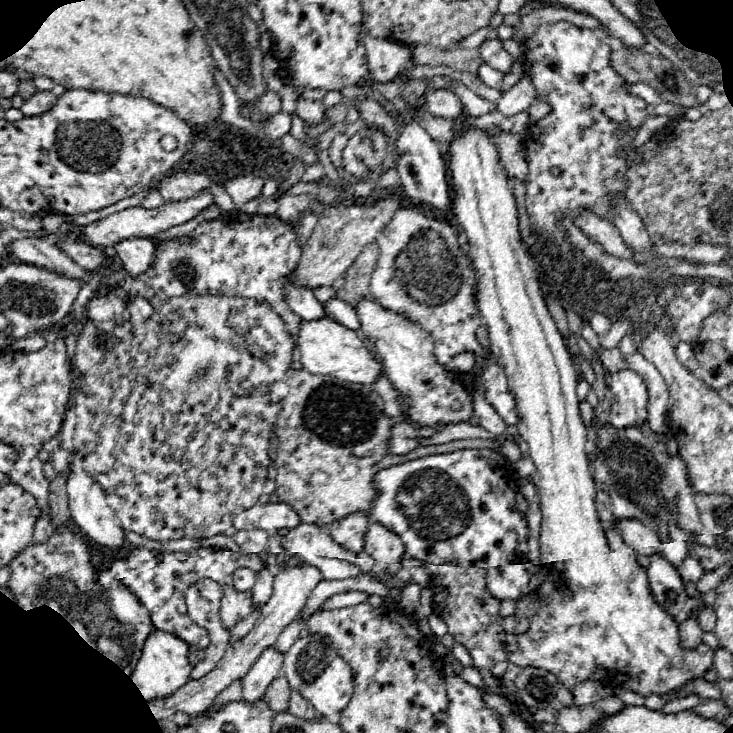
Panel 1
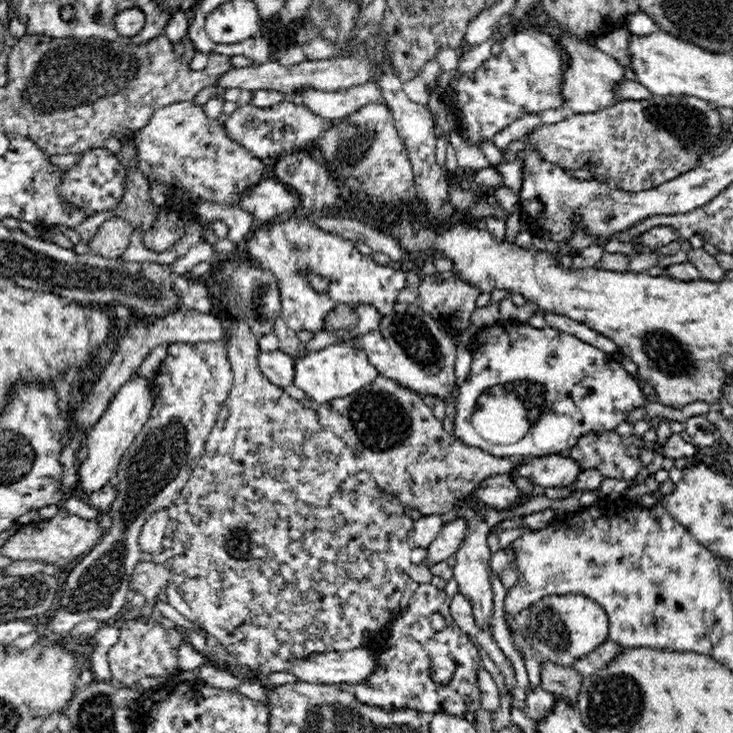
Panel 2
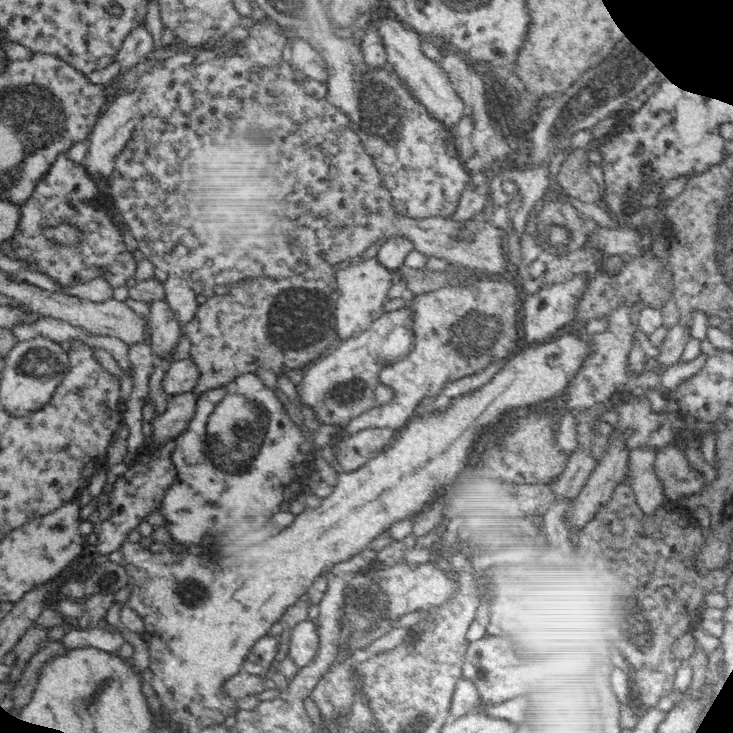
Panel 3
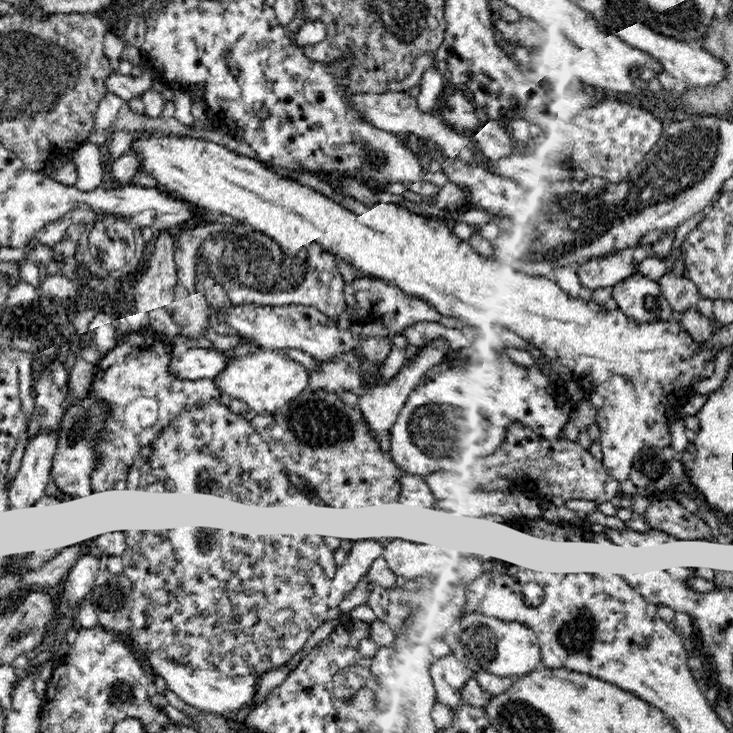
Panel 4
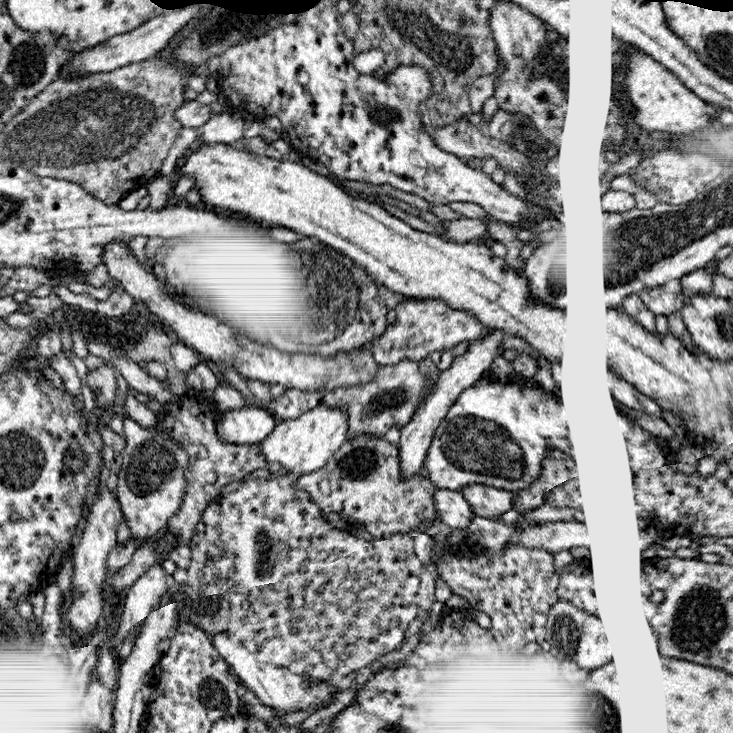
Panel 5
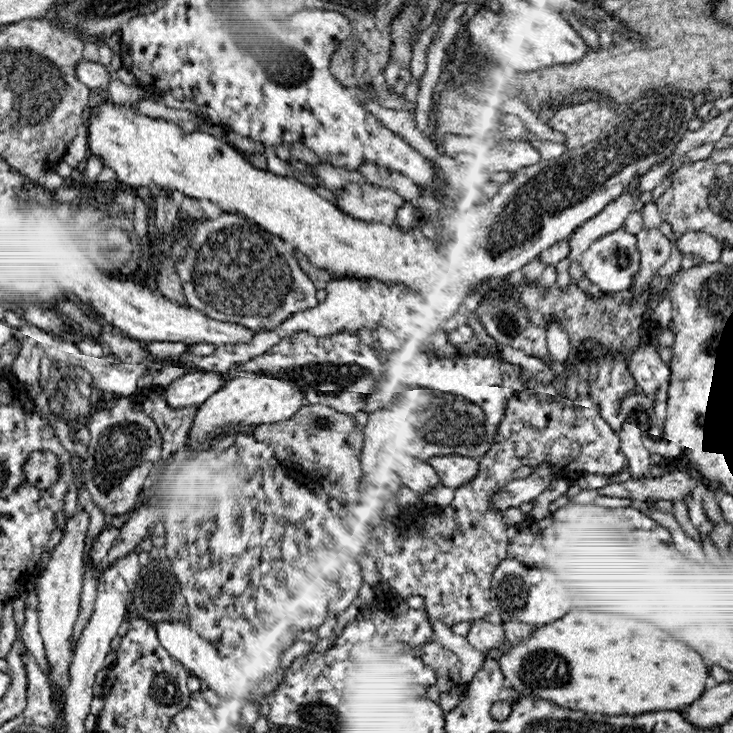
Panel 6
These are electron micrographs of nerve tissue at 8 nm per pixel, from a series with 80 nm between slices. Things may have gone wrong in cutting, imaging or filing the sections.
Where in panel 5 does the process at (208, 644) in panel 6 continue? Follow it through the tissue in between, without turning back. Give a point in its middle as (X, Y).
(275, 687)

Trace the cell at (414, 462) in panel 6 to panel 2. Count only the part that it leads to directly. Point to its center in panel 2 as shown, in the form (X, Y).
(500, 492)

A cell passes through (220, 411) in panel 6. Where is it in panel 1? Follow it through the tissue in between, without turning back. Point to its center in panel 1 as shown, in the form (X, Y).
(331, 350)

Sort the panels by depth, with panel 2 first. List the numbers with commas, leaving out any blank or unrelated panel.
2, 3, 1, 4, 5, 6

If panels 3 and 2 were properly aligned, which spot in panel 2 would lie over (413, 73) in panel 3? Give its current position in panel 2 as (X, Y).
(113, 454)

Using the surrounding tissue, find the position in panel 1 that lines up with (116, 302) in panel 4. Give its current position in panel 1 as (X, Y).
(321, 200)

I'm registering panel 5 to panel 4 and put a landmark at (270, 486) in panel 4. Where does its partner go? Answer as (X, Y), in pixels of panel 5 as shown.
(325, 534)

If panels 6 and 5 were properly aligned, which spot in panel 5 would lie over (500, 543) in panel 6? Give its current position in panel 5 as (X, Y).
(556, 575)

